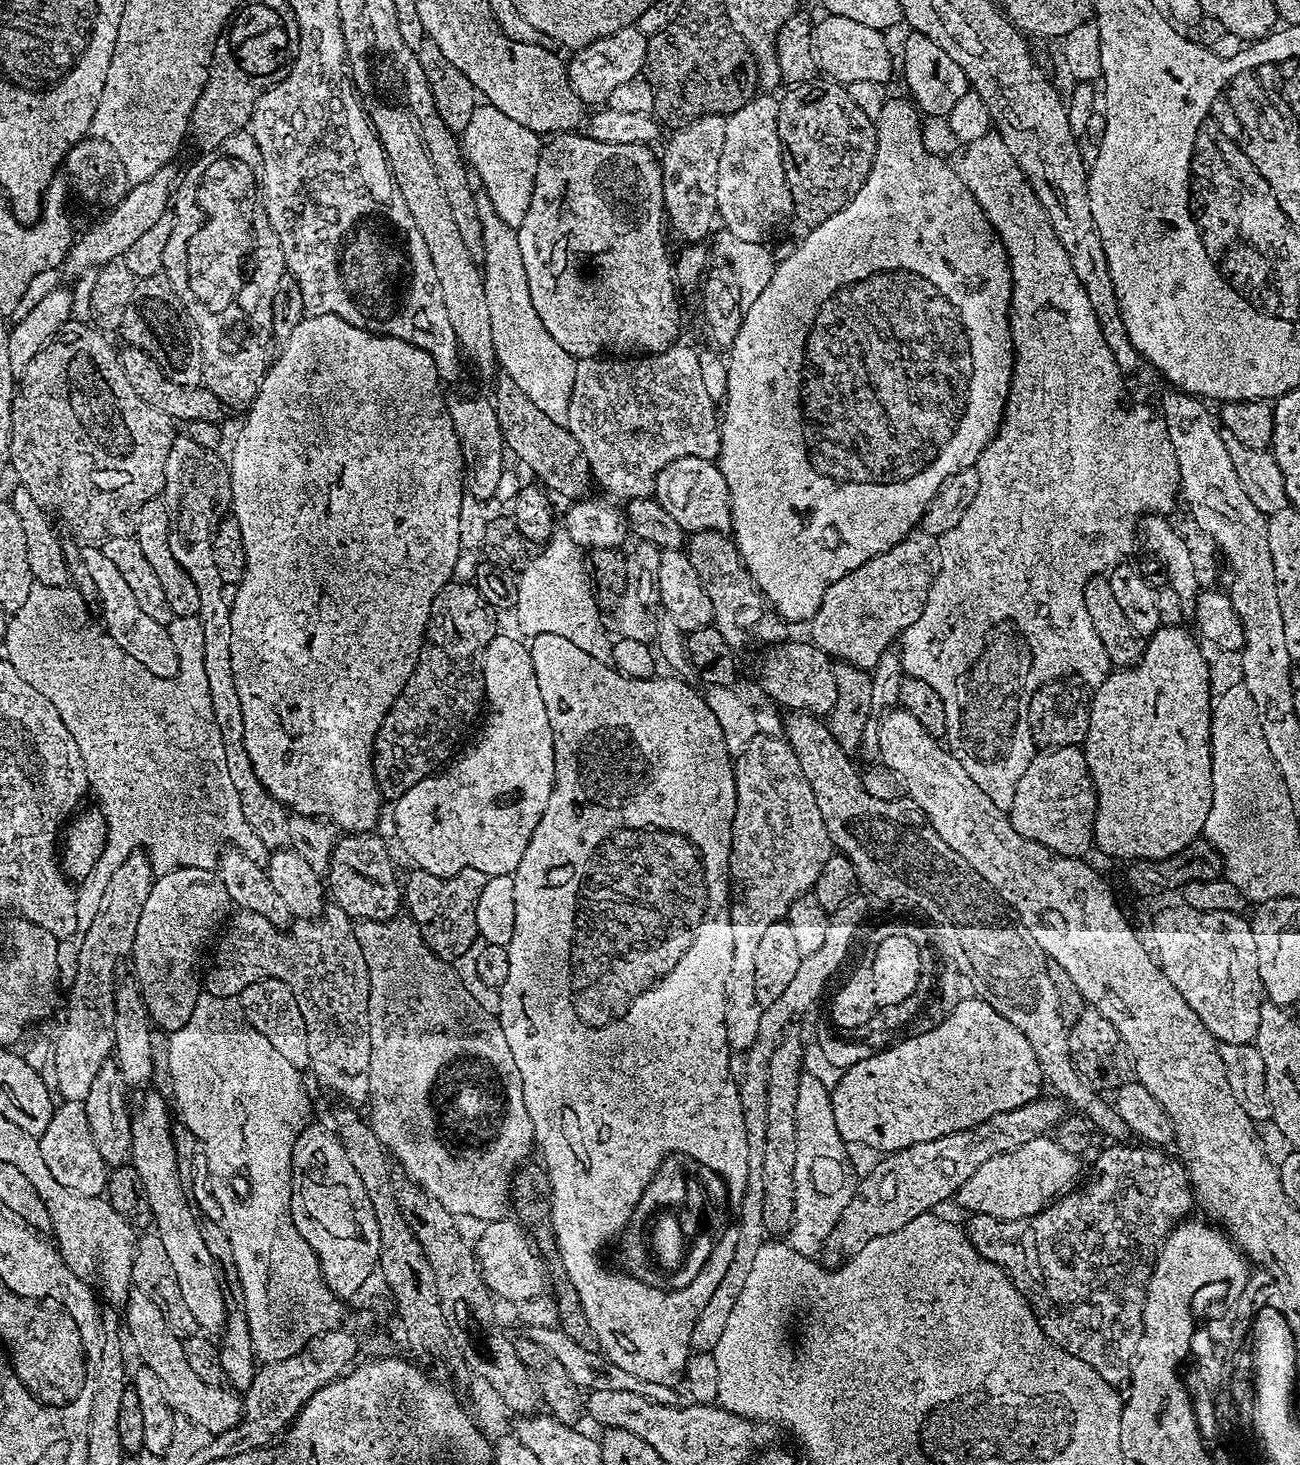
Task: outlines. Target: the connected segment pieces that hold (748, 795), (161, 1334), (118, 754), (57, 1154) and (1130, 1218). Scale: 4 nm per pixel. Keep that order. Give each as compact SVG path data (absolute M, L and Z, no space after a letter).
M769 734L755 736L739 749L734 760L736 770L736 809L732 827L732 849L728 859L730 877L730 931L734 936L734 962L728 979L728 1009L726 1010L726 1038L732 1052L747 1053L758 1038L760 1013L758 998L754 998L754 950L762 934L774 922L785 919L790 906L800 896L813 891L815 880L822 873L827 860L834 855L832 840L822 822L822 813L814 799L814 790L798 766L798 758L783 739L774 740Z
M132 1290L123 1312L128 1319L128 1336L140 1355L139 1363L158 1374L173 1413L181 1420L194 1422L194 1426L202 1426L212 1437L236 1427L242 1415L241 1397L224 1386L206 1386L206 1382L195 1377L186 1363L184 1340L170 1330L165 1309L153 1297Z
M33 583L30 590L30 598L26 598L25 604L16 612L11 613L8 629L2 638L2 644L8 651L6 657L11 671L21 680L25 680L38 690L58 710L62 722L66 724L66 730L78 744L78 750L82 752L82 762L88 771L88 787L91 795L96 795L95 803L100 809L106 822L106 842L94 870L79 881L78 891L76 893L76 905L80 908L80 916L84 916L84 924L88 920L94 920L98 914L98 906L102 902L102 894L118 866L126 857L133 855L137 850L146 850L146 855L152 863L153 873L173 872L175 868L210 868L215 869L220 859L222 849L229 842L236 842L240 836L240 828L245 827L242 818L242 802L238 802L238 790L234 790L234 782L230 782L230 773L226 767L226 750L222 746L222 734L218 730L218 722L214 722L214 706L210 702L210 684L206 682L206 662L204 661L204 643L202 642L202 626L199 619L194 616L177 616L166 625L170 638L174 642L174 650L178 656L180 669L175 676L169 678L166 676L155 676L146 670L142 662L134 662L130 654L126 654L120 647L113 642L99 627L92 625L92 620L88 617L88 608L85 597L81 596L75 587L65 586L55 588L54 586L42 586Z
M79 1099L68 1100L64 1105L57 1107L50 1118L50 1126L38 1137L42 1159L46 1162L47 1169L53 1174L55 1182L66 1186L67 1190L72 1190L76 1194L84 1196L103 1197L108 1187L109 1168L102 1162L102 1156L98 1154L98 1146L94 1146L94 1134L90 1134L90 1122L84 1109L83 1103Z
M1112 1142L1107 1145L1096 1156L1096 1161L1092 1164L1092 1173L1083 1181L1079 1190L1073 1190L1060 1197L1059 1200L1048 1205L1038 1214L1027 1216L1021 1220L995 1220L993 1216L982 1216L972 1214L967 1217L966 1231L968 1241L982 1254L982 1258L992 1260L1003 1268L1012 1285L1018 1289L1026 1298L1026 1302L1031 1304L1032 1313L1036 1315L1037 1322L1040 1323L1041 1330L1048 1335L1052 1343L1057 1344L1067 1355L1082 1358L1092 1369L1102 1377L1107 1384L1113 1386L1124 1386L1132 1379L1132 1361L1136 1354L1136 1343L1140 1341L1140 1334L1143 1332L1142 1314L1144 1313L1144 1298L1146 1295L1145 1285L1142 1283L1142 1276L1136 1271L1140 1268L1140 1252L1155 1253L1159 1249L1162 1241L1168 1237L1177 1222L1183 1221L1189 1215L1188 1212L1194 1208L1194 1193L1188 1182L1188 1171L1183 1163L1175 1155L1167 1156L1166 1151L1156 1146L1141 1146L1136 1142Z

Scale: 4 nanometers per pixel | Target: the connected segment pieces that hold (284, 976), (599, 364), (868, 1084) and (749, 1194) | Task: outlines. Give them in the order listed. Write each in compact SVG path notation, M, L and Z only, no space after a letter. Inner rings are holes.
M328 906L317 919L297 919L287 930L277 930L258 914L237 911L227 921L211 952L212 961L209 964L207 961L202 972L202 988L207 995L236 998L242 990L246 990L246 986L259 980L286 982L286 986L290 986L290 994L294 994L298 1001L298 1010L302 1010L302 1022L306 1022L306 1046L310 1046L308 1068L313 1078L326 1091L341 1096L345 1105L367 1105L370 1092L367 1078L367 1071L370 1069L370 974L366 970L366 958L362 958L362 948L358 946L351 916L338 907Z
M677 342L657 354L640 354L635 358L585 356L576 360L566 427L584 451L591 479L616 496L647 497L653 491L656 475L678 458L697 456L715 461L720 455L718 408L702 382L700 352L684 343Z
M960 1004L960 1008L956 1008L956 1016L951 1016L948 1024L936 1028L936 1032L928 1032L928 1036L920 1036L920 1040L911 1040L908 1044L904 1044L904 1048L896 1048L896 1052L888 1052L888 1056L876 1056L876 1060L849 1063L847 1067L841 1071L839 1082L830 1089L834 1106L834 1123L838 1125L838 1134L844 1139L845 1144L849 1146L861 1144L864 1148L873 1148L874 1151L880 1152L876 1154L906 1150L906 1146L918 1146L918 1142L930 1142L934 1138L942 1138L958 1130L973 1128L994 1118L994 1114L1002 1114L1026 1106L1028 1102L1041 1095L1040 1088L1042 1089L1038 1058L1034 1058L1034 1050L1030 1050L1030 1042L1026 1042L1022 1030L1018 1030L1018 1026L1004 1023L1001 1016L996 1016L992 1008L984 1008L984 1004Z
M760 1188L760 1190L742 1190L740 1196L740 1224L736 1226L736 1231L739 1234L738 1246L735 1247L734 1261L730 1262L725 1277L719 1282L717 1289L714 1290L713 1297L706 1302L705 1309L702 1310L702 1313L698 1316L698 1321L694 1324L691 1338L693 1351L711 1352L716 1348L719 1339L722 1338L726 1321L730 1318L734 1304L739 1295L742 1294L743 1287L746 1286L747 1275L750 1274L755 1255L758 1254L760 1245L764 1244L768 1236L762 1217L764 1197L763 1188Z

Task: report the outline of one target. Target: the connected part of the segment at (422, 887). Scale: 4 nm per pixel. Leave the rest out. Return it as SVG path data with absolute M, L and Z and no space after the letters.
M467 868L453 876L435 876L429 872L412 870L402 884L402 900L407 915L418 926L426 946L440 960L453 962L477 943L476 907L482 886L488 881L482 870Z

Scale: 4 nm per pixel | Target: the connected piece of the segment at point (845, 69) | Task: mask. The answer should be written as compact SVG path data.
M825 15L814 24L814 47L819 71L835 83L850 85L853 82L874 82L883 85L892 76L892 52L888 49L885 33L851 18Z

